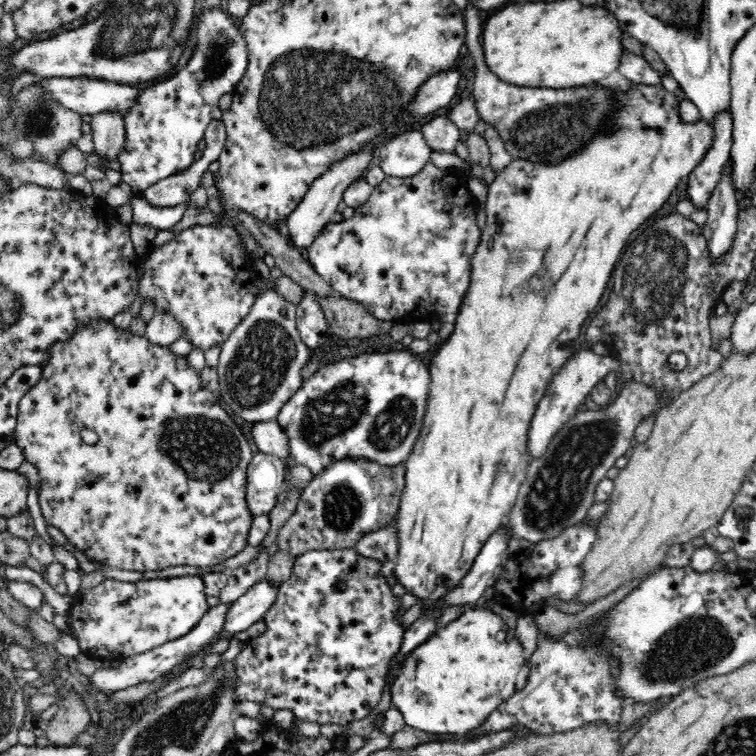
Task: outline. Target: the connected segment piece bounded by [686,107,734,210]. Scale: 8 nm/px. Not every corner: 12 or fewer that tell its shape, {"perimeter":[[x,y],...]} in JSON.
{"perimeter":[[730,107],[711,124],[714,142],[689,174],[686,196],[708,206],[734,144]]}

